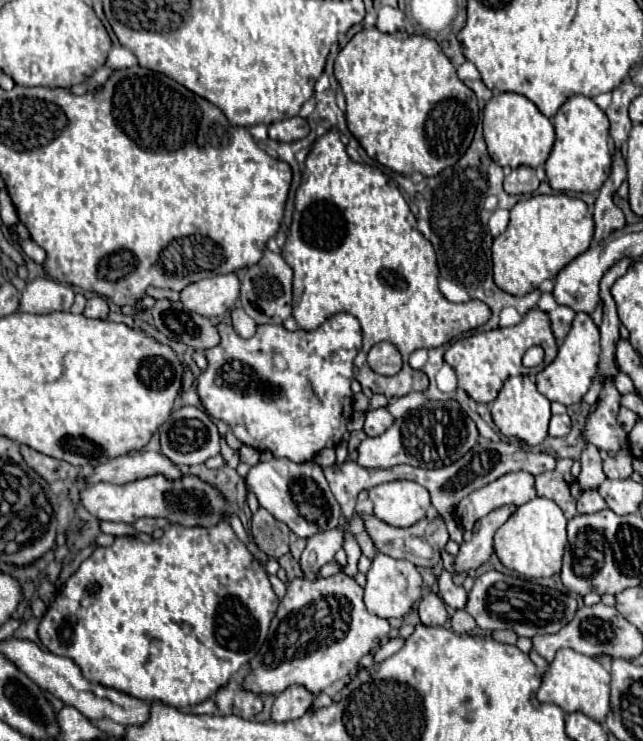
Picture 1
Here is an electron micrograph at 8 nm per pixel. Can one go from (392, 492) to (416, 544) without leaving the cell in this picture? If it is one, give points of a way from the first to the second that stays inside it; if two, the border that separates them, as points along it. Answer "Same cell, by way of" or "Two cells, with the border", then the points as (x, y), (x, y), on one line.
Two cells, with the border (385, 522), (393, 527), (407, 528), (415, 525), (417, 521), (421, 521), (425, 517)

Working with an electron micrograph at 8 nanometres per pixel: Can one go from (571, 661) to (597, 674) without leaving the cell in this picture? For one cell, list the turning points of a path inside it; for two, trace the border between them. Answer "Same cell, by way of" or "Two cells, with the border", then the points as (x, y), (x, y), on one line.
Same cell, by way of (583, 668)

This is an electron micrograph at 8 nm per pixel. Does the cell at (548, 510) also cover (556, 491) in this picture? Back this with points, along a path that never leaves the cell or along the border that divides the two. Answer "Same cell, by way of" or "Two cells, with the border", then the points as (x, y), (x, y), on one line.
Two cells, with the border (538, 496), (555, 501), (569, 520)

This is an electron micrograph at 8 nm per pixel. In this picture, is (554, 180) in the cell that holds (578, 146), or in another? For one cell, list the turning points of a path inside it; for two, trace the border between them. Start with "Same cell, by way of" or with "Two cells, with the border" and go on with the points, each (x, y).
Same cell, by way of (566, 181)

